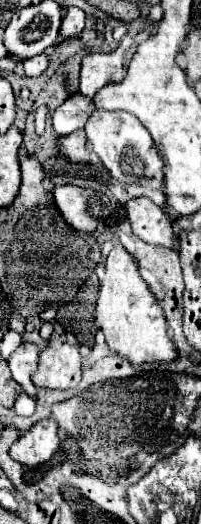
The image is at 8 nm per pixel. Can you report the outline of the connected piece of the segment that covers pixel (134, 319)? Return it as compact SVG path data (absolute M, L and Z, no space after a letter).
M115 245L109 253L105 273L107 277L101 283L97 301L97 323L105 333L107 345L133 365L177 359L177 347L167 333L163 309L149 291L147 283L141 279L135 259L125 251L123 245Z

